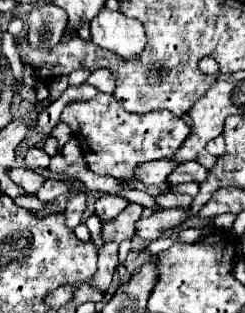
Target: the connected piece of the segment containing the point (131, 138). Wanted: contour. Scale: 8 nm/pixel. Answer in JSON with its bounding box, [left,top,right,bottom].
[61,93,189,185]

